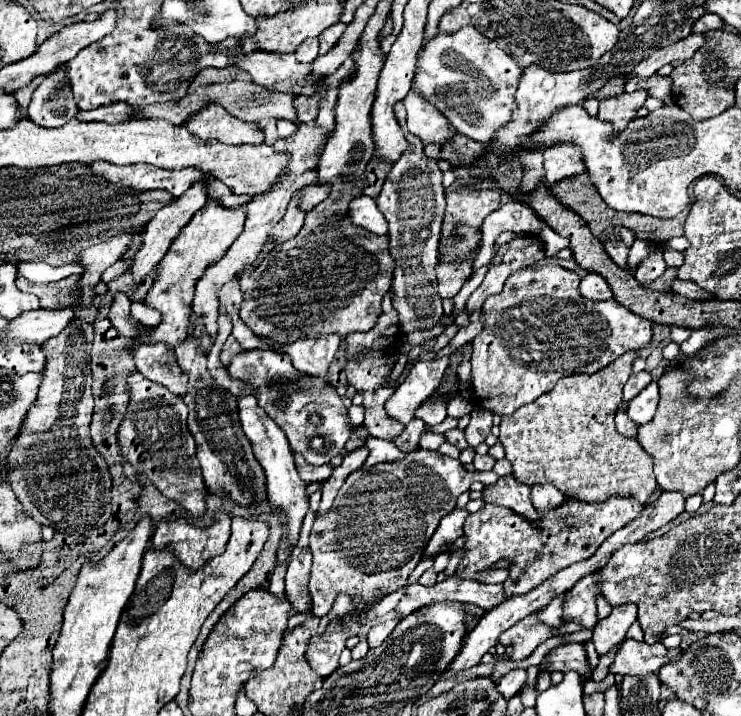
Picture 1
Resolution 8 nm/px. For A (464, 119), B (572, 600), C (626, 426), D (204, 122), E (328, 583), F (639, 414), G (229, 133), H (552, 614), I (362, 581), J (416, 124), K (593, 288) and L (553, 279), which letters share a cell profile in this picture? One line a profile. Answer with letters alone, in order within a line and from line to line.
A
B
C
D G
E I
F
H
J
K
L

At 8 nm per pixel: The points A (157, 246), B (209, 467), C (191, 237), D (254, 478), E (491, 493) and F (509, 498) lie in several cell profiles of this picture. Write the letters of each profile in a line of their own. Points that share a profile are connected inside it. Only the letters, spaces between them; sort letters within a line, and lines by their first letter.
A
B D
C
E F

